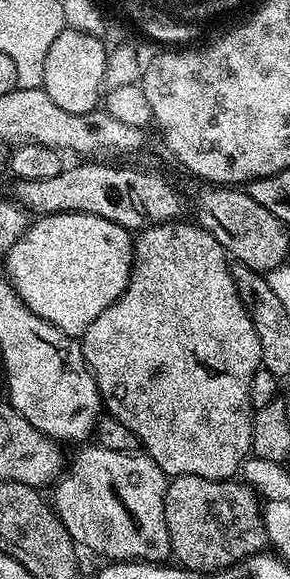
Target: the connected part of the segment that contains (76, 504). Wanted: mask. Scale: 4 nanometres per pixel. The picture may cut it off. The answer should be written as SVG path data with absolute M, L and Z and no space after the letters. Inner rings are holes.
M87 443L75 453L75 458L70 458L69 464L66 466L65 472L60 476L59 480L53 486L53 508L55 514L61 519L61 523L65 523L65 531L69 531L69 535L75 540L76 546L87 549L92 549L95 553L100 553L101 556L107 557L108 562L112 561L154 561L156 563L163 563L172 556L171 545L169 539L169 529L166 526L165 519L165 499L166 489L169 478L166 473L161 471L161 467L157 467L157 463L153 463L153 459L147 456L142 451L133 453L126 453L125 451L105 451L105 447L101 447L98 443Z

